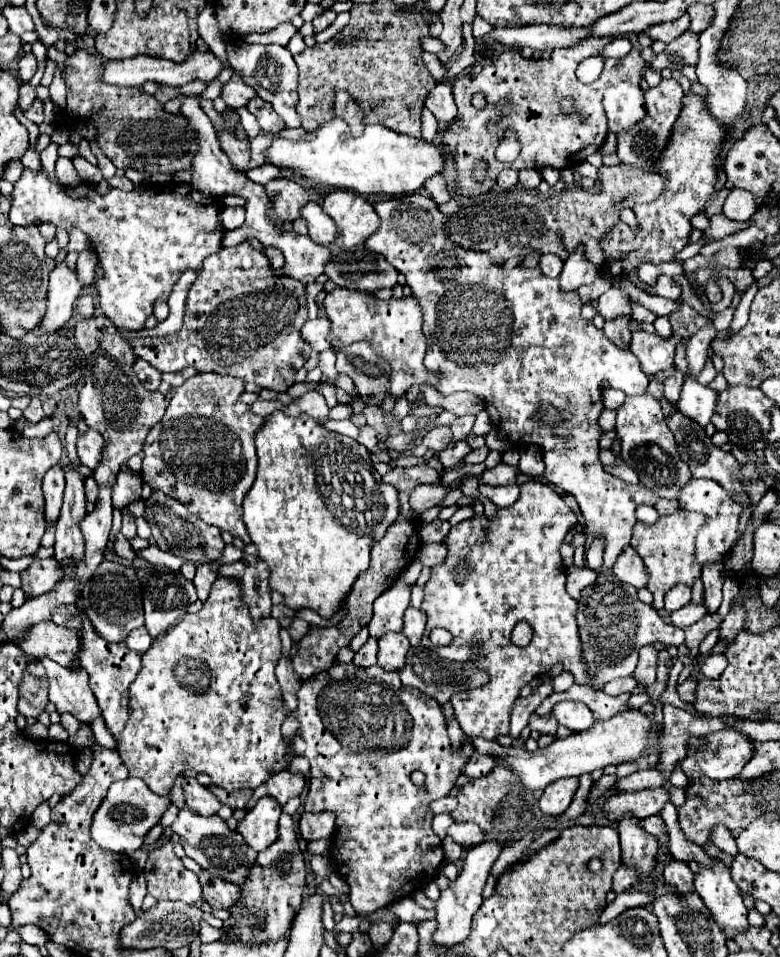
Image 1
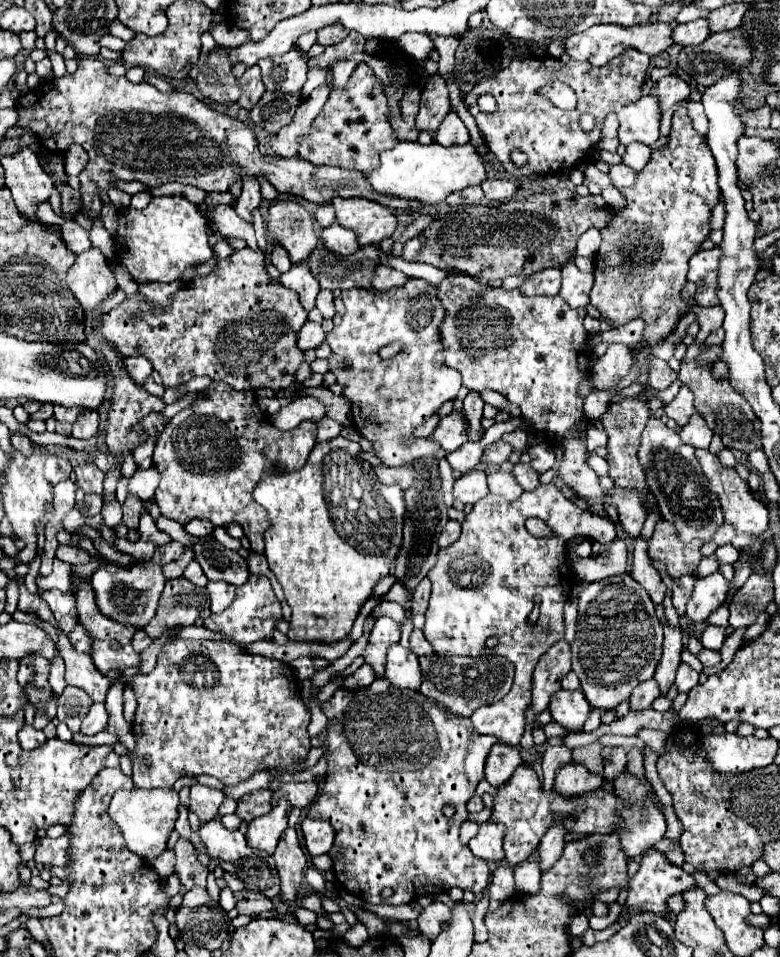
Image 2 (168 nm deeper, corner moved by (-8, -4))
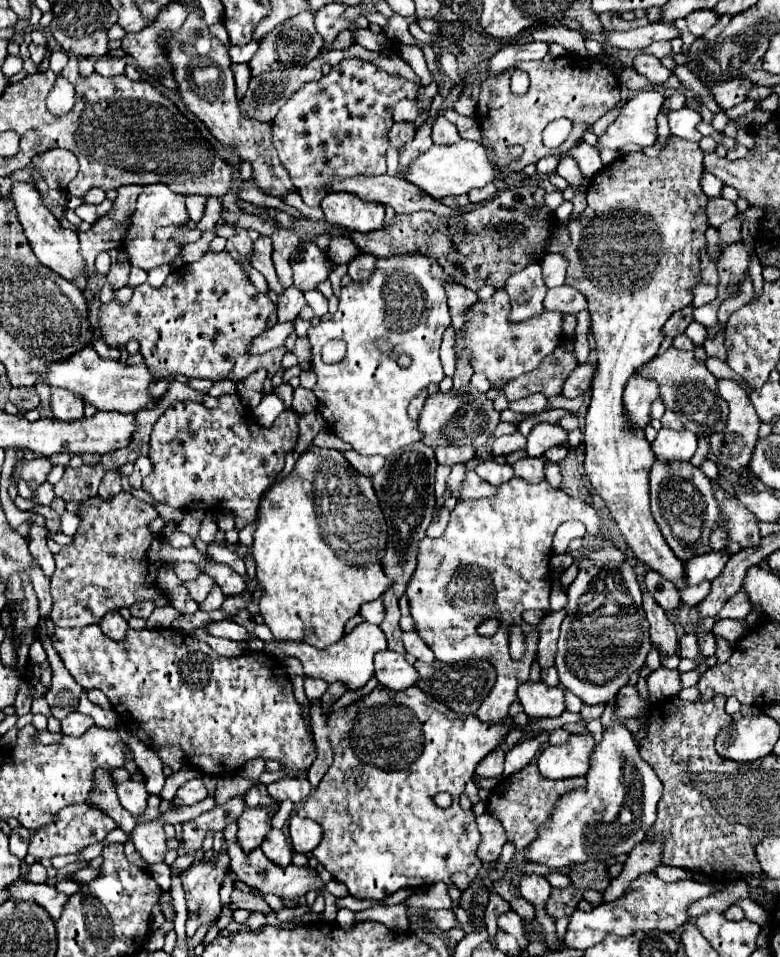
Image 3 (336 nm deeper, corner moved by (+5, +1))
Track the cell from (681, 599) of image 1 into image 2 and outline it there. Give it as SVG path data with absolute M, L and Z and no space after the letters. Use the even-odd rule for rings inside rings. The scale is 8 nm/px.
M685 575L685 577L679 577L679 579L673 581L673 587L671 587L671 591L673 591L673 607L675 607L679 617L685 615L685 605L693 595L693 583L695 581L697 581L695 575Z

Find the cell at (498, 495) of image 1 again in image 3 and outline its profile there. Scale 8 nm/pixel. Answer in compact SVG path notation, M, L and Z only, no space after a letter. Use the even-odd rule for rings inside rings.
M486 460L486 462L478 464L478 466L474 468L474 472L476 472L482 480L486 480L486 482L490 482L490 484L494 484L494 486L504 484L504 482L508 482L508 480L514 476L512 466L508 466L508 464L498 464L498 462L494 462L494 460Z

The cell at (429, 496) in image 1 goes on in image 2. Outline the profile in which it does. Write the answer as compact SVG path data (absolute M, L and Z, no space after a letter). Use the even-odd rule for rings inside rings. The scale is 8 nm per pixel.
M471 471L455 481L453 497L464 504L474 504L487 495L487 481L483 471Z

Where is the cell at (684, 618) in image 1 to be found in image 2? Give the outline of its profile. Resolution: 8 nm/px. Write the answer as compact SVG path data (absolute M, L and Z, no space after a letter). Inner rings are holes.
M715 571L705 579L697 579L693 599L687 603L687 617L691 623L705 623L707 617L717 611L727 597L729 583L725 577Z

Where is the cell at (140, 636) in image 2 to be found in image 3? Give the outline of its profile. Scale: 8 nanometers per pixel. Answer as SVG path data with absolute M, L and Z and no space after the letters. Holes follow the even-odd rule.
M112 612L112 614L106 614L102 620L100 620L100 628L106 636L114 638L114 640L122 640L126 636L126 630L128 630L128 622L120 616L120 612Z

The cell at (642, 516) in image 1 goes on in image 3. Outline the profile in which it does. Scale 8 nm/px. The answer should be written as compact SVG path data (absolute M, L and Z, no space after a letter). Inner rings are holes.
M644 592L644 612L650 622L650 644L658 650L660 658L674 656L678 646L676 626L668 620L666 612L660 610L660 606L648 592Z

